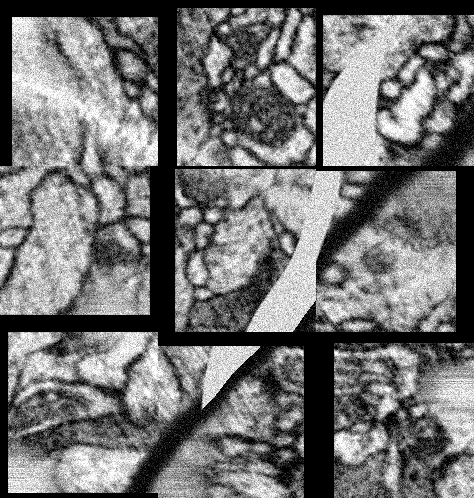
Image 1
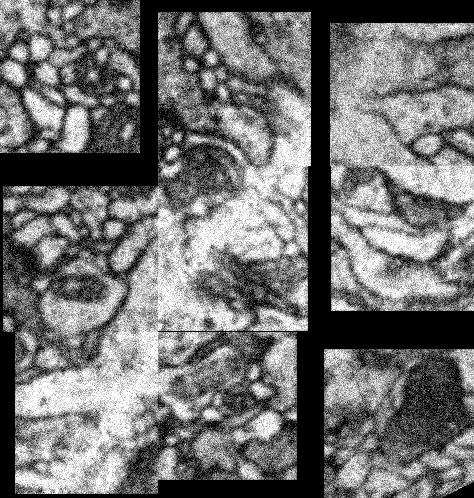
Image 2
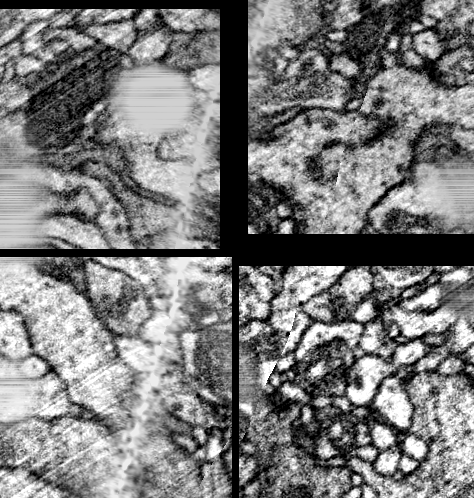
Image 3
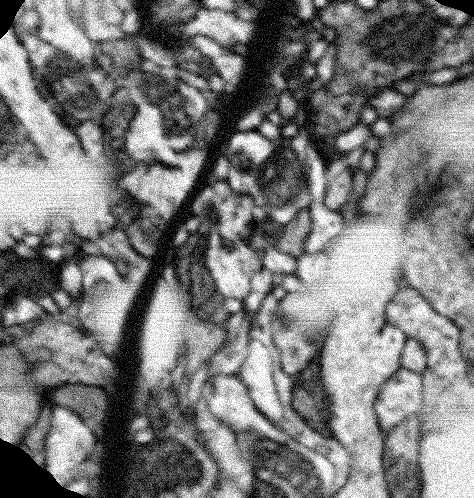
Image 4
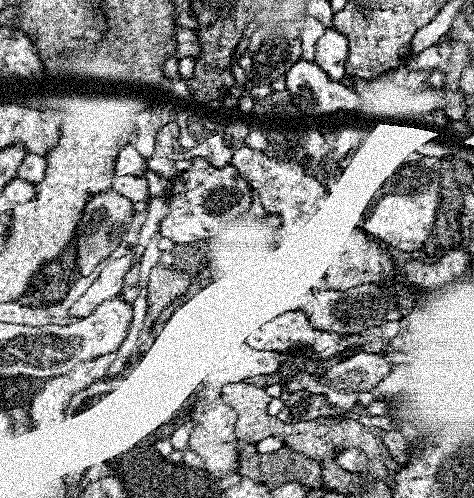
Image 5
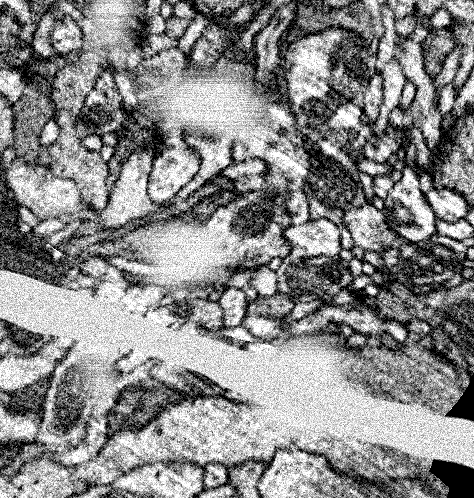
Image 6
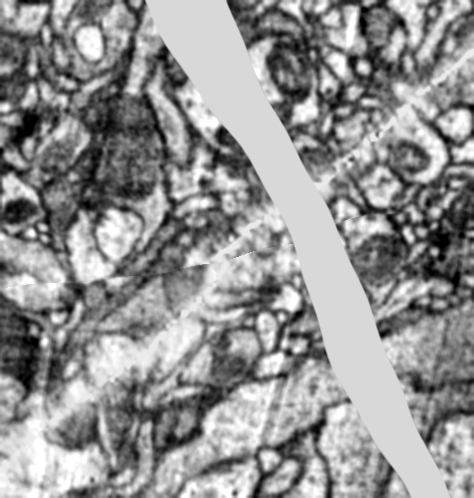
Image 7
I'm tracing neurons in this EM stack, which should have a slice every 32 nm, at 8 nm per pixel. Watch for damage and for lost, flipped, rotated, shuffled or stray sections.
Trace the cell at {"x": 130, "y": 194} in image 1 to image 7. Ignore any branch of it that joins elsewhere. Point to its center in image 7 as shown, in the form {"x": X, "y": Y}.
{"x": 308, "y": 322}

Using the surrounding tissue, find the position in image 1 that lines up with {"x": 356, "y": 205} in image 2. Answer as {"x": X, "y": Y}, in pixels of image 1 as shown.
{"x": 128, "y": 277}

